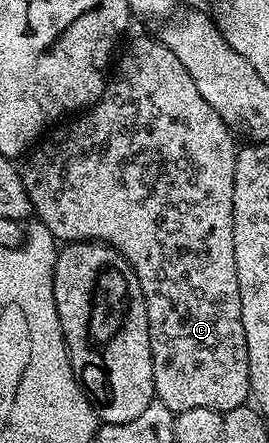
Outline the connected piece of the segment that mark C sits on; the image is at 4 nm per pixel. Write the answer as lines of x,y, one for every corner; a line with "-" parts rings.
138,36
126,49
124,48
121,49
121,52
123,51
122,57
120,57
120,52
113,65
112,78
107,79
106,89
102,91
98,103
89,110
83,111
77,118
67,119
61,126
55,127
51,131
55,132
50,137
47,135
29,153
29,156
31,155
30,161
27,162
26,168
21,169
22,181
28,190
33,215
36,220
38,216
39,222
56,239
62,240
58,242
97,240
100,244
112,246
132,266
132,270
140,282
140,290
144,294
146,313
148,314
156,399
164,402
164,406
168,406
168,410
175,414
184,410
200,410
201,408
216,410
225,414
228,410
243,407
251,399
248,342
244,338
244,322
242,321
242,307
240,306
240,282
236,278
234,219
232,218
232,190
234,189
236,158
238,157
236,143
234,144
236,136
235,133
231,132
230,127
222,121
220,114
216,114
216,110
212,110
212,106
208,106
208,102
204,102
200,90
196,90
196,82
192,82
192,74
188,74
188,70
184,70
180,58
176,58
176,54
172,54
172,50
168,50
161,39
149,40
146,36

